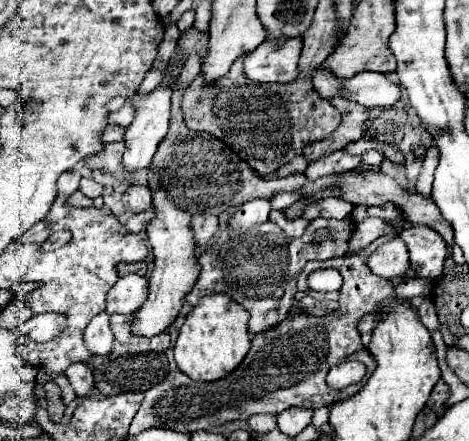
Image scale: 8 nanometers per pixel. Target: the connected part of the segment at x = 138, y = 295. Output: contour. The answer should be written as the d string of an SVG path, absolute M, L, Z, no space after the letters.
M125 275L107 293L107 313L135 313L147 299L147 279Z

